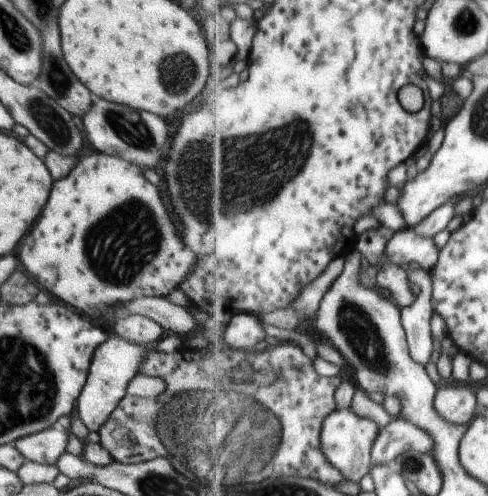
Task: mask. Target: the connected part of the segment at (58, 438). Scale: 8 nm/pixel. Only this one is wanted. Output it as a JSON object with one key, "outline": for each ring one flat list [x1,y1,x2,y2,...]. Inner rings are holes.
{"outline":[[54,425,48,429,15,439,11,445,27,461,54,465,66,452,69,432]]}

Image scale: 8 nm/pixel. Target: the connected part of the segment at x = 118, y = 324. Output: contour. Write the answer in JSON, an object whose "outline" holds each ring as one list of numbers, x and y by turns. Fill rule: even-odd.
{"outline":[[132,314,119,316,111,326,116,334,123,340,138,344,149,345,159,341,163,330,154,320,143,315]]}

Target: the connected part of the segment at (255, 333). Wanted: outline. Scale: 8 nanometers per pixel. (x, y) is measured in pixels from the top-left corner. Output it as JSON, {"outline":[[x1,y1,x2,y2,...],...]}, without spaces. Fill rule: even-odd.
{"outline":[[253,313,235,314,232,316,230,327,223,336,229,350,241,349,254,352,257,342,265,340,265,328,261,319]]}

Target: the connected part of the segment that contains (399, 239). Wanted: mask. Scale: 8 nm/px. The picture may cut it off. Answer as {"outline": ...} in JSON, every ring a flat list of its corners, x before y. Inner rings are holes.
{"outline":[[405,226,387,243,385,253,395,264,406,267,409,262,416,262,419,268,431,272,438,263,440,249,435,246,433,237,420,237,414,228]]}

